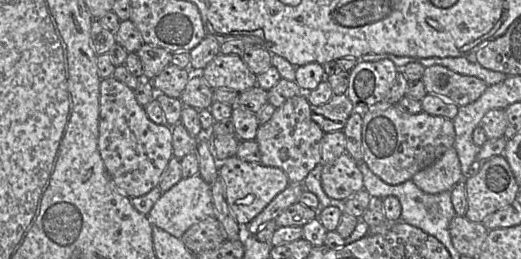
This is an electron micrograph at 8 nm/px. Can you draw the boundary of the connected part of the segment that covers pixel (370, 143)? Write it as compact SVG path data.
M381 101L365 109L362 118L362 159L384 182L397 185L430 166L455 143L453 121L424 111L409 114Z

